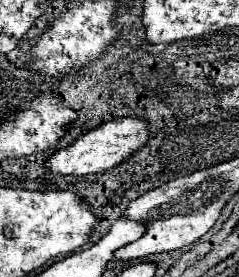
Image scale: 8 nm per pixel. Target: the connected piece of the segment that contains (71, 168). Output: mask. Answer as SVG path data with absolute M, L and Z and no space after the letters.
M115 118L111 122L101 124L99 128L83 134L77 138L71 146L55 152L49 160L47 166L51 172L59 174L95 174L95 172L105 172L109 168L115 168L117 164L127 162L133 154L137 154L149 140L149 122L141 118Z

